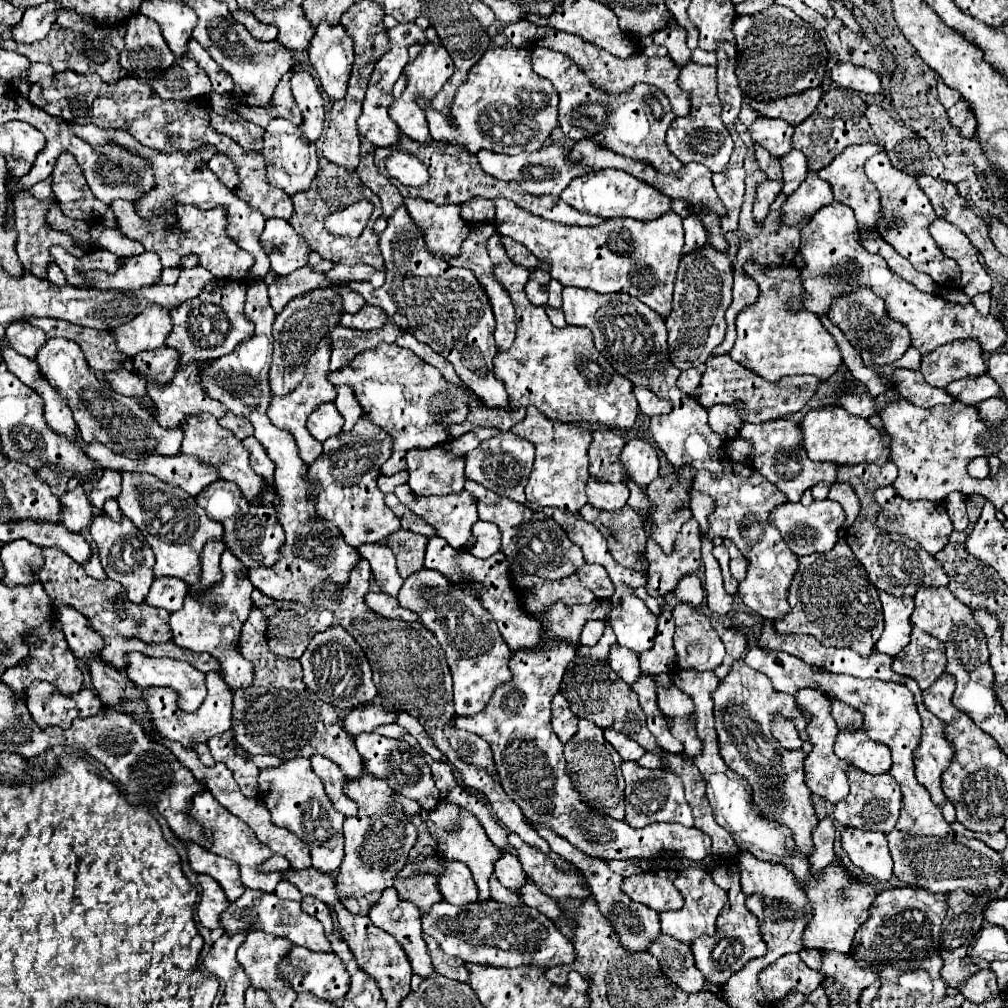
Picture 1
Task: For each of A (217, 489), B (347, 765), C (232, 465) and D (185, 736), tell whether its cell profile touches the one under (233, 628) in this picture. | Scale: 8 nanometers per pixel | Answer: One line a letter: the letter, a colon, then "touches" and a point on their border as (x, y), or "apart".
A: touches (237, 558)
B: touches (244, 656)
C: apart
D: touches (226, 683)

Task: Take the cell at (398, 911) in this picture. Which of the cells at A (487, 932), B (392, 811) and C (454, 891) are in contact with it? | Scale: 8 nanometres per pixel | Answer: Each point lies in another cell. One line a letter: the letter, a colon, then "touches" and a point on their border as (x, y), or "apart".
A: touches (421, 924)
B: touches (379, 899)
C: apart

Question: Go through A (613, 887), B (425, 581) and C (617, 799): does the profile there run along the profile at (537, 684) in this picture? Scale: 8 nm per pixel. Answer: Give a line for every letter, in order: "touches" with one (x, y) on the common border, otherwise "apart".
A: touches (569, 842)
B: touches (493, 692)
C: touches (580, 794)

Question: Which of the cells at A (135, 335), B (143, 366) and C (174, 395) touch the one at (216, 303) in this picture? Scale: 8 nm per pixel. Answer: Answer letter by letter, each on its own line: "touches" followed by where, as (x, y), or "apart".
A: touches (170, 327)
B: touches (177, 353)
C: touches (190, 363)

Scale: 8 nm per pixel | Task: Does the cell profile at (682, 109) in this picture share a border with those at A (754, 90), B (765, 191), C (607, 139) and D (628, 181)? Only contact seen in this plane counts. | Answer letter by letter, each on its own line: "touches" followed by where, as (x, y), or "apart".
A: apart
B: apart
C: touches (604, 91)
D: apart

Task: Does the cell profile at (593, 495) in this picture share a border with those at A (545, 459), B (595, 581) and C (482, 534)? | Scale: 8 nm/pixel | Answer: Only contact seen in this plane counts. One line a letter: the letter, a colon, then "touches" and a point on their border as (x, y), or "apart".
A: touches (585, 490)
B: apart
C: apart

